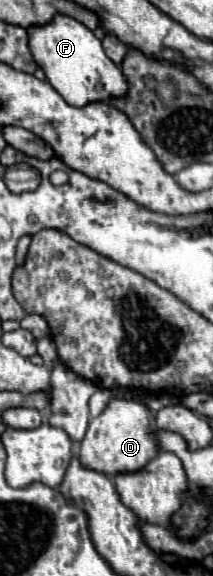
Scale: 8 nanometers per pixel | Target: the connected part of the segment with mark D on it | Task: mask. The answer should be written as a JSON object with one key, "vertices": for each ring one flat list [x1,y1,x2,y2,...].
{"vertices":[[113,398,109,406,89,422,87,434,79,442,77,458,83,468,101,474,125,474,143,470,157,454,157,440,151,420,151,410,135,400]]}

